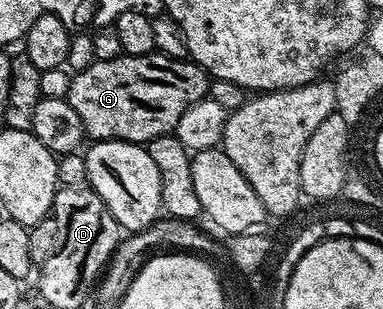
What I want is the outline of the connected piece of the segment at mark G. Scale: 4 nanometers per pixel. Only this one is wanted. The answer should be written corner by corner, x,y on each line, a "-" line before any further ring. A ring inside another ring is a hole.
120,55
118,59
96,61
89,69
74,72
71,76
66,101
73,105
77,117
81,117
84,132
92,140
120,139
126,143
145,145
153,137
172,134
181,121
181,113
198,99
208,98
209,76
198,63
187,59
171,59
167,55

